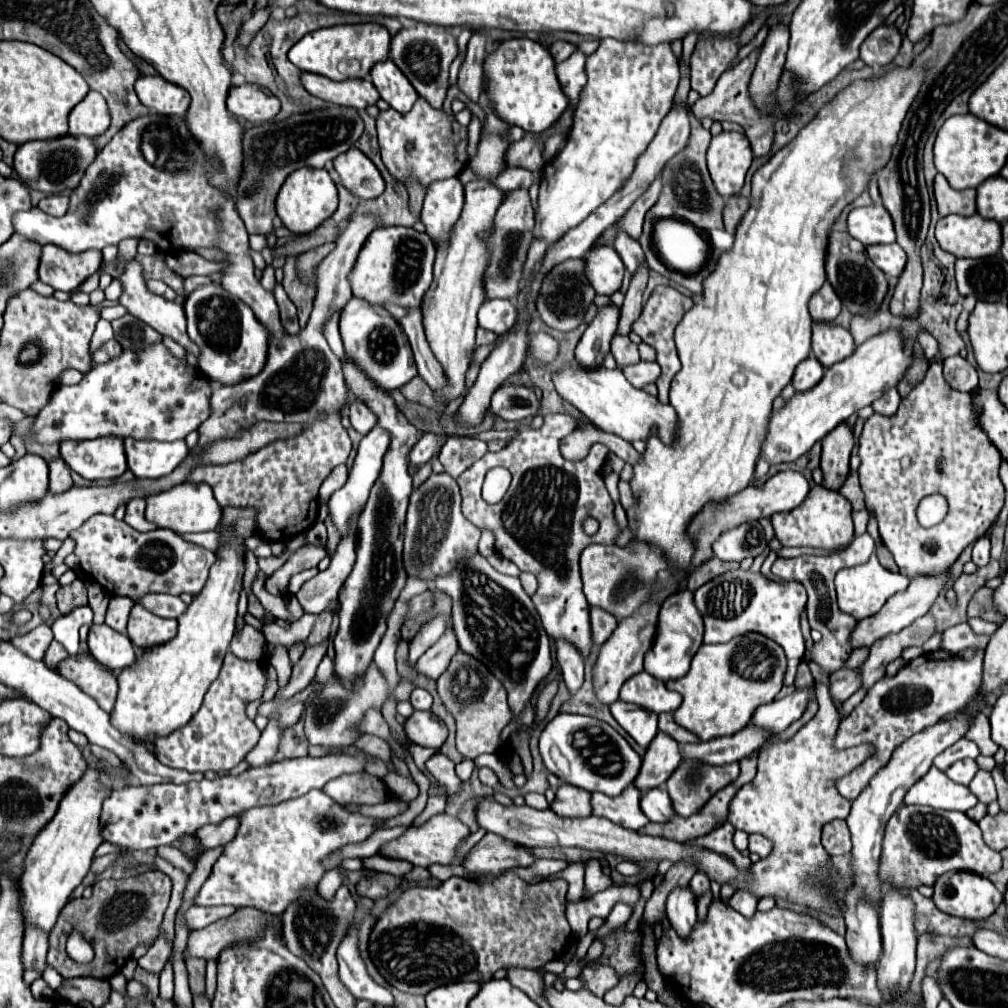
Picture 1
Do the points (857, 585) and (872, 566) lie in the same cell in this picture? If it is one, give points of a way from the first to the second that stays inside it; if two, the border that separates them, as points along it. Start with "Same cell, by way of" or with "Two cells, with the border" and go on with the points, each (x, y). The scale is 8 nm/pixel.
Same cell, by way of (865, 576)

